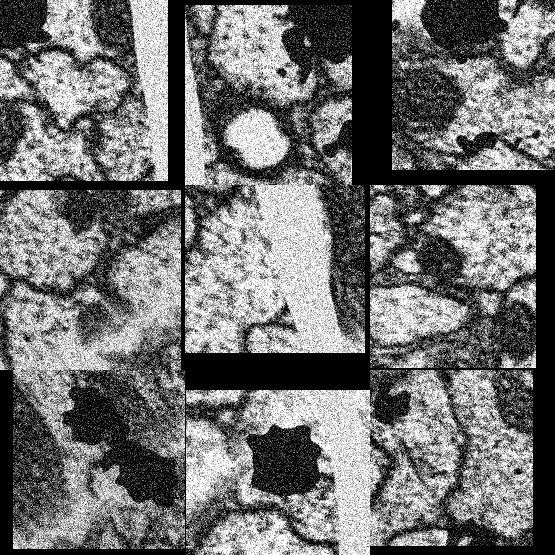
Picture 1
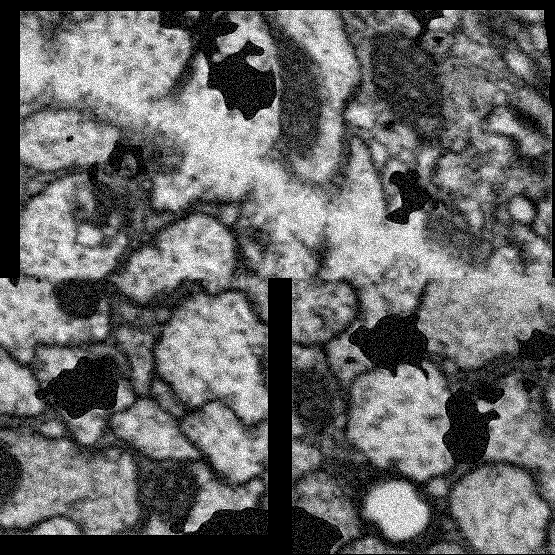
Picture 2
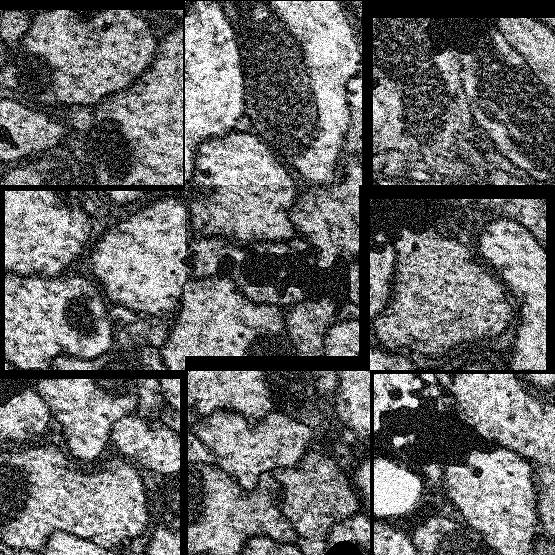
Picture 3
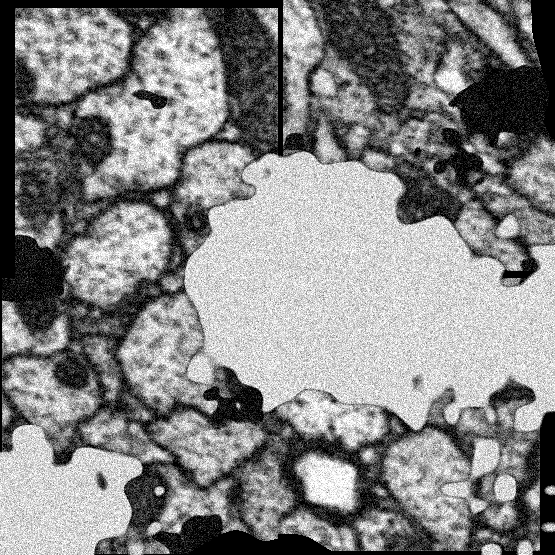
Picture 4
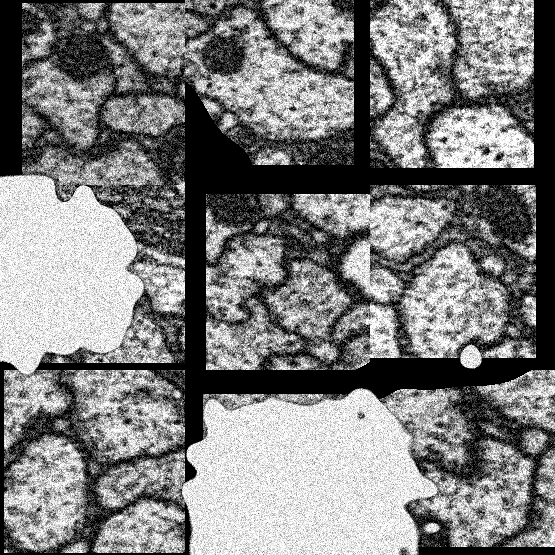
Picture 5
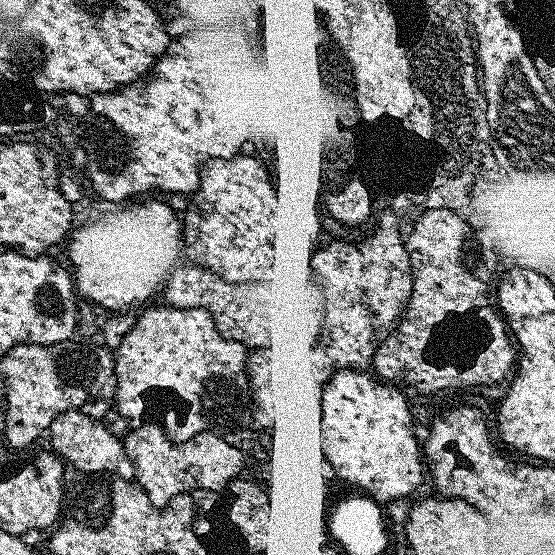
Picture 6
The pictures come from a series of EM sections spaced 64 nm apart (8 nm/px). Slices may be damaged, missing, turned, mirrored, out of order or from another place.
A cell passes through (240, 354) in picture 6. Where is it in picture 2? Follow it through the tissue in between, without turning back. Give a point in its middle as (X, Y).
(214, 348)

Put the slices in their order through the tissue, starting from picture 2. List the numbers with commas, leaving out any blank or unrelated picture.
2, 4, 1, 3, 6, 5

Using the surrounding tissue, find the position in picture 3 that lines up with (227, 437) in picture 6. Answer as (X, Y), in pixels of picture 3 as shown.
(297, 417)

